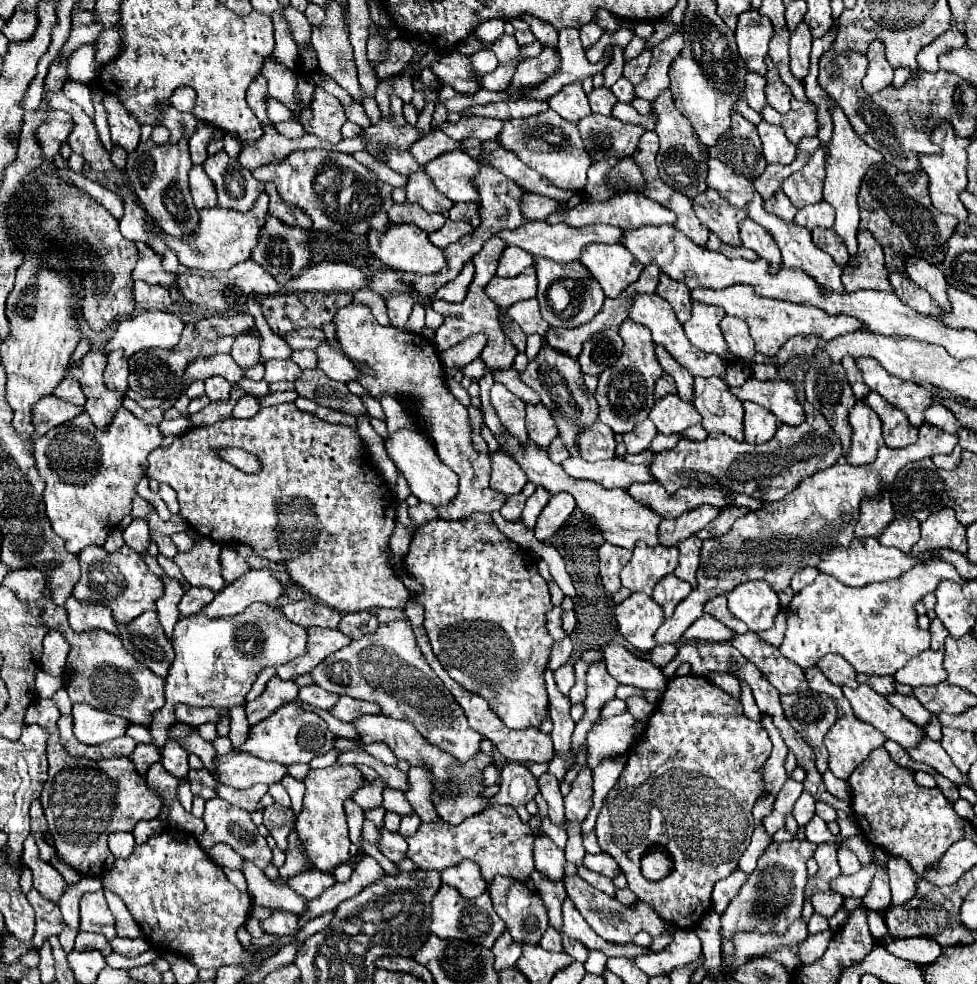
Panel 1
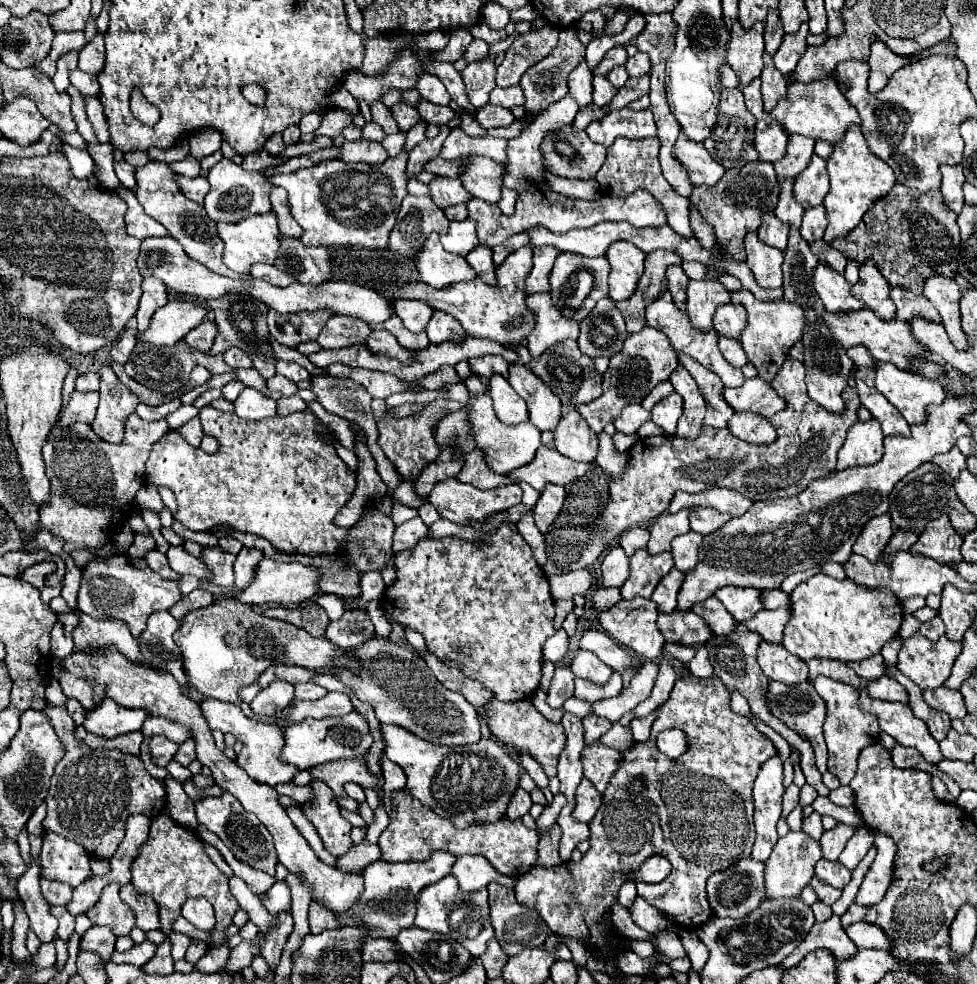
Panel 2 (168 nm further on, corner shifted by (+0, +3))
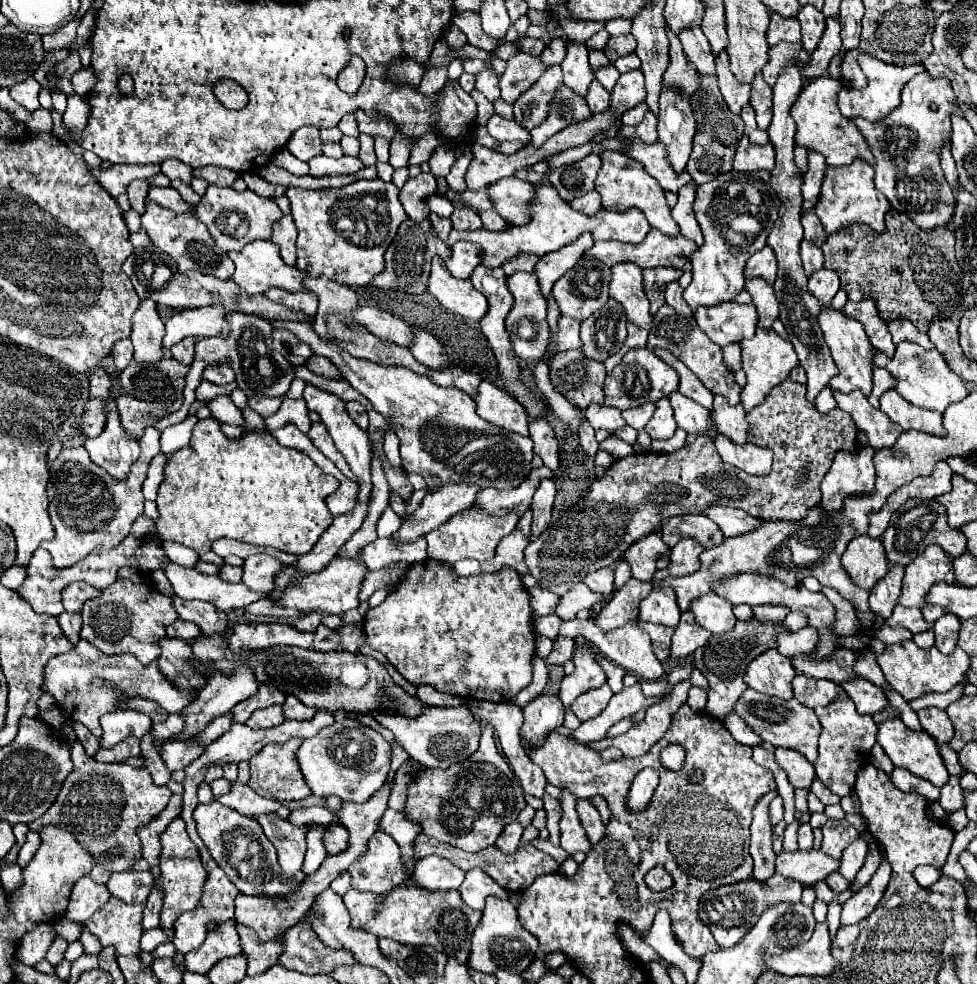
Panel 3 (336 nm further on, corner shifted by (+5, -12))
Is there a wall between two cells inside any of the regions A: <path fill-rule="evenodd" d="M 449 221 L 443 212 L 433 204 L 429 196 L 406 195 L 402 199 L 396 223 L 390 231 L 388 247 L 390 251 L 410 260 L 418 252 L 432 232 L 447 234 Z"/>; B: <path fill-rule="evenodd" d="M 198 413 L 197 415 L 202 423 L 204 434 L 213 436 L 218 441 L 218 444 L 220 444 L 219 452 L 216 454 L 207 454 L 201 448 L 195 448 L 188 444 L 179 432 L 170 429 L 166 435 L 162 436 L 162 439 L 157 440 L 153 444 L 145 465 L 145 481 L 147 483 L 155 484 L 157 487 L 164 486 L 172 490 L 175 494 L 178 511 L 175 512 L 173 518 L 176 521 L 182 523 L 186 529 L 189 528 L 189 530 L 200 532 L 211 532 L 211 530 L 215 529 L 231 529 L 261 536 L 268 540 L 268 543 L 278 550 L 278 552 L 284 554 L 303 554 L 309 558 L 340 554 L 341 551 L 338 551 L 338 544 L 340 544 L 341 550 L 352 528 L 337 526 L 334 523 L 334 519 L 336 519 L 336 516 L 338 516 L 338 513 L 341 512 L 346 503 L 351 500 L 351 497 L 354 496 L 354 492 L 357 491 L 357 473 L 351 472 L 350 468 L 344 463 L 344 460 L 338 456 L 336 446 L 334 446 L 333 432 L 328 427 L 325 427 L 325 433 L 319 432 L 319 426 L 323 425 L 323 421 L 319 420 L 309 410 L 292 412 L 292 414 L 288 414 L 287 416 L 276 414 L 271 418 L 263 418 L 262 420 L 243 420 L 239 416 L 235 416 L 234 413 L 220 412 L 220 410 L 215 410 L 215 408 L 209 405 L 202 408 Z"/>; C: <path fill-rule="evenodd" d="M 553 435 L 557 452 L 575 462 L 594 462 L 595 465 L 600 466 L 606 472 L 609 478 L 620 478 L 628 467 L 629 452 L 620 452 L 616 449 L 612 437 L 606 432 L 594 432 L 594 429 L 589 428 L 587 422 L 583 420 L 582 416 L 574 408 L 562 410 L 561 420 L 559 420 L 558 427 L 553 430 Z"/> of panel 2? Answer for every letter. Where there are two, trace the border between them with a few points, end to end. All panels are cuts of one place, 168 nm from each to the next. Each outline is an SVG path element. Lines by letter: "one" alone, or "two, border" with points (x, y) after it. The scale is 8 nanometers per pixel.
A: one
B: one
C: two, border (599, 433), (598, 450), (594, 461)

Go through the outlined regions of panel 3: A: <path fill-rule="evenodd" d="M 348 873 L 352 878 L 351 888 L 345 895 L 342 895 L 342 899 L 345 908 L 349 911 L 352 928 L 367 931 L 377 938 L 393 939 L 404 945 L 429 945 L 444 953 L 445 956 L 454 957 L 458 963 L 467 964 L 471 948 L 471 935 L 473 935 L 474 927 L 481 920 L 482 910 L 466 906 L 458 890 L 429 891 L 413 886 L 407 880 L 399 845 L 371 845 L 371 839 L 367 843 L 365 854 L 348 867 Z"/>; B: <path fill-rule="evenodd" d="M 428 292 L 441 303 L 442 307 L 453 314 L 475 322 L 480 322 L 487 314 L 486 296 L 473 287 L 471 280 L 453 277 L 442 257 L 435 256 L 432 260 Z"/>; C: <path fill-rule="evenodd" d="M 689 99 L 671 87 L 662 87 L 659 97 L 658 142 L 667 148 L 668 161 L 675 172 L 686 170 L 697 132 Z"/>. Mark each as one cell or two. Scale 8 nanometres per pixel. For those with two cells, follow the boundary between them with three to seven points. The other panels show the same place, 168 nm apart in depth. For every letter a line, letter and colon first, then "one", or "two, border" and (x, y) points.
A: two, border (407, 880), (400, 882), (386, 893), (372, 893), (351, 888)
B: one
C: one

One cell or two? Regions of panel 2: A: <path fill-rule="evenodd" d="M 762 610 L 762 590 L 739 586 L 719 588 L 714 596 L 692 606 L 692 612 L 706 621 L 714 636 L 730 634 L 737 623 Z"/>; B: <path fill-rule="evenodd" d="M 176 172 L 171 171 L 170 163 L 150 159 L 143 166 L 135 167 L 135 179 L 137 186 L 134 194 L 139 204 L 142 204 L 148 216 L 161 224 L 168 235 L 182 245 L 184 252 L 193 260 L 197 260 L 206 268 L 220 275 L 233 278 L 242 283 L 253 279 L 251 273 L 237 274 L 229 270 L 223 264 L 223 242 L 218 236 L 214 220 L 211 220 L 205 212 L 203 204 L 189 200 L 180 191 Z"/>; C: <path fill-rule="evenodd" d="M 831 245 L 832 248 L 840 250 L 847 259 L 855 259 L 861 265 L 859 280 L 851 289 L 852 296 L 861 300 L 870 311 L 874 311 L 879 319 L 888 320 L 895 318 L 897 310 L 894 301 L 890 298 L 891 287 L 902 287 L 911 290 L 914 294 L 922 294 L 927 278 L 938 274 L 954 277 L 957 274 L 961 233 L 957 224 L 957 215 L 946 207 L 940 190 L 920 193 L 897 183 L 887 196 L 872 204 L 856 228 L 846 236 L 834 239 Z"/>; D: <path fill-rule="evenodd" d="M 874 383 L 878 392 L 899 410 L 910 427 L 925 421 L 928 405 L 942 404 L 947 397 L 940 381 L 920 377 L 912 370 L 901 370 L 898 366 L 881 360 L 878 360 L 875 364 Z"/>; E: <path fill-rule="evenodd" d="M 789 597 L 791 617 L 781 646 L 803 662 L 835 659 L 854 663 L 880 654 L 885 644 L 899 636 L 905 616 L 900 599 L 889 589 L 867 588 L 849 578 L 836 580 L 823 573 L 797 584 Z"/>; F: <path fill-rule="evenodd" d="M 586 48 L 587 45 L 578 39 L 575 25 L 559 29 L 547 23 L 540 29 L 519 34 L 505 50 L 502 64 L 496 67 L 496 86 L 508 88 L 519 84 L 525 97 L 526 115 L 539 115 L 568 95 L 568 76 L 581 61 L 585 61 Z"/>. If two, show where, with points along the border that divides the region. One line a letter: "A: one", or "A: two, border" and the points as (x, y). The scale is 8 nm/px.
A: two, border (713, 596), (725, 609), (737, 622)
B: one
C: two, border (860, 264), (867, 258), (870, 258), (890, 287)
D: one
E: one
F: two, border (559, 29), (553, 50), (531, 66), (521, 76), (519, 83)

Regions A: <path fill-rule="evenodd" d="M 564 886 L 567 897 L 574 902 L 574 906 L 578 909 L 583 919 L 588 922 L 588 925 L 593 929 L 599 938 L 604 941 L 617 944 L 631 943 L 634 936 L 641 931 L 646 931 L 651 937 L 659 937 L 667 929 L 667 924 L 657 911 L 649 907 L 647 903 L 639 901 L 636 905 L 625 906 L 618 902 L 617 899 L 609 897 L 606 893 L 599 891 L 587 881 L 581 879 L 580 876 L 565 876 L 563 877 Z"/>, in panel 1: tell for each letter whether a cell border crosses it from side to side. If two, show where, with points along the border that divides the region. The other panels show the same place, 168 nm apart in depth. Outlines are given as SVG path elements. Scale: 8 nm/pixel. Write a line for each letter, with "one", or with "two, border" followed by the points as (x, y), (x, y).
A: one

